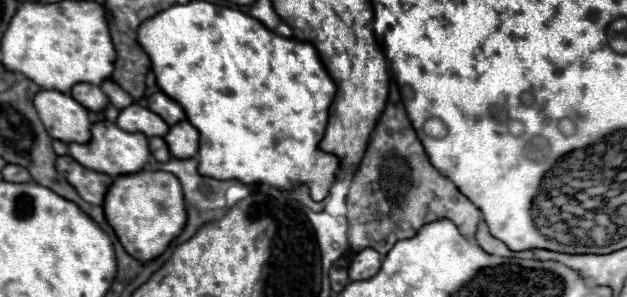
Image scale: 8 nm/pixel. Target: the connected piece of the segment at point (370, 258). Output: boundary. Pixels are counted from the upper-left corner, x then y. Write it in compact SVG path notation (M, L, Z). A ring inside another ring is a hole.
M365 248L355 254L351 268L349 268L349 278L351 280L367 280L375 276L381 268L381 256L373 248Z

